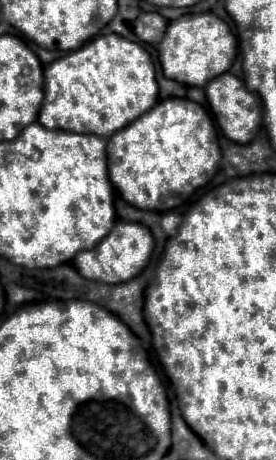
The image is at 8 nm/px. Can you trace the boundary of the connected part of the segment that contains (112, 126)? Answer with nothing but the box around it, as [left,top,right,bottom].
[39,34,157,138]

